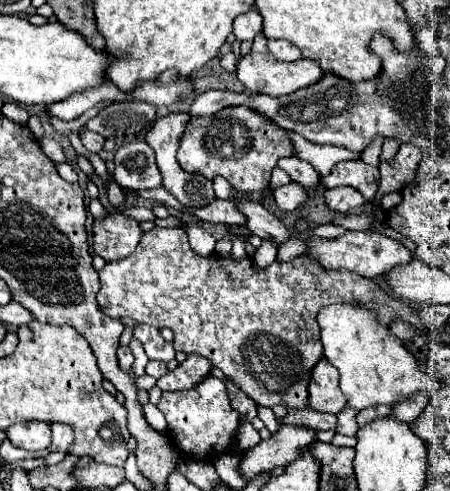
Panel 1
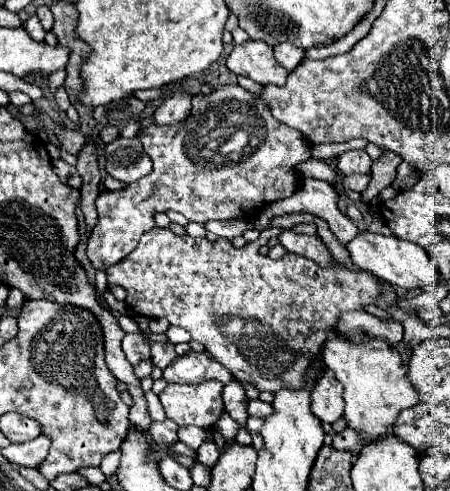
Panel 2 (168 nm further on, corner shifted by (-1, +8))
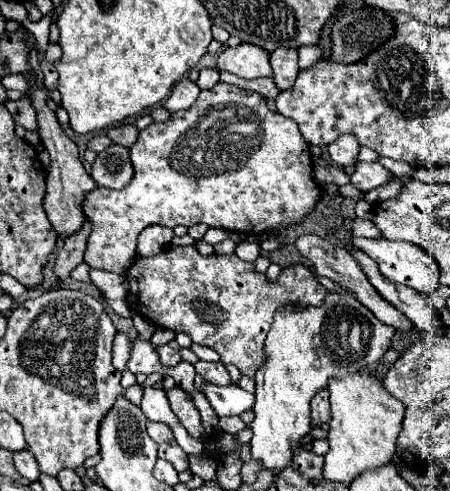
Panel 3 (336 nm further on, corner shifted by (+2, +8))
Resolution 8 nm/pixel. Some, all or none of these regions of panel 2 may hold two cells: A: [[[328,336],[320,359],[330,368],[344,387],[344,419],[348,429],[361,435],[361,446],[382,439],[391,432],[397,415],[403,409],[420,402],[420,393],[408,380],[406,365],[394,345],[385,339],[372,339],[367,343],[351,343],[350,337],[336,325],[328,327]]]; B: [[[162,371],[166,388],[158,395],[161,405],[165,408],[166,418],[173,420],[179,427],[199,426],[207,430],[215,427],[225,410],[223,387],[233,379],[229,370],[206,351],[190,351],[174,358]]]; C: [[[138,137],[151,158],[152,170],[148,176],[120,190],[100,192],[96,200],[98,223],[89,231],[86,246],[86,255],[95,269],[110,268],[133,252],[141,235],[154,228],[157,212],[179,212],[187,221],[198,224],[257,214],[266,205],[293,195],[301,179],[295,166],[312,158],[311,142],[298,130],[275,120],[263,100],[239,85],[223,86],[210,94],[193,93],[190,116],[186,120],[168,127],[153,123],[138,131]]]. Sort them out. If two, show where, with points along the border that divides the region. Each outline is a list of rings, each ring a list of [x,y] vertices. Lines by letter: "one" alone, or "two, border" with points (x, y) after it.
A: one
B: two, border (166, 383), (199, 383), (209, 379), (216, 379), (223, 385)
C: one

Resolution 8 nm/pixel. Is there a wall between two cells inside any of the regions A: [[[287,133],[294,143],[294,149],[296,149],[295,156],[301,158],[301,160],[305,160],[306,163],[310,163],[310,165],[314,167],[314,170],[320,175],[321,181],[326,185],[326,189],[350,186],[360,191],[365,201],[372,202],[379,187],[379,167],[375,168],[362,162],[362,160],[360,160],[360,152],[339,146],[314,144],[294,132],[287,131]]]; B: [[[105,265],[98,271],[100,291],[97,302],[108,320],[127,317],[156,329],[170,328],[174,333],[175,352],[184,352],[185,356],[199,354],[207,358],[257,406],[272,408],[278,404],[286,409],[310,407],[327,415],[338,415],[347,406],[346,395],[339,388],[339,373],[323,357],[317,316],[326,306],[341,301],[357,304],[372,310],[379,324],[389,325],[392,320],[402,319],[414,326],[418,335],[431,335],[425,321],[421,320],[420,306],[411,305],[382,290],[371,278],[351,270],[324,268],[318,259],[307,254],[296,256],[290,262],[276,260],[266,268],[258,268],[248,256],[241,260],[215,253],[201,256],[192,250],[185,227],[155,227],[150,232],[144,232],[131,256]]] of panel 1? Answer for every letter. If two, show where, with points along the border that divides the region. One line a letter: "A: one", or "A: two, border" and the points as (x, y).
A: two, border (359, 159), (339, 161), (327, 175), (321, 177)
B: two, border (322, 356), (312, 369), (307, 385), (308, 406)

